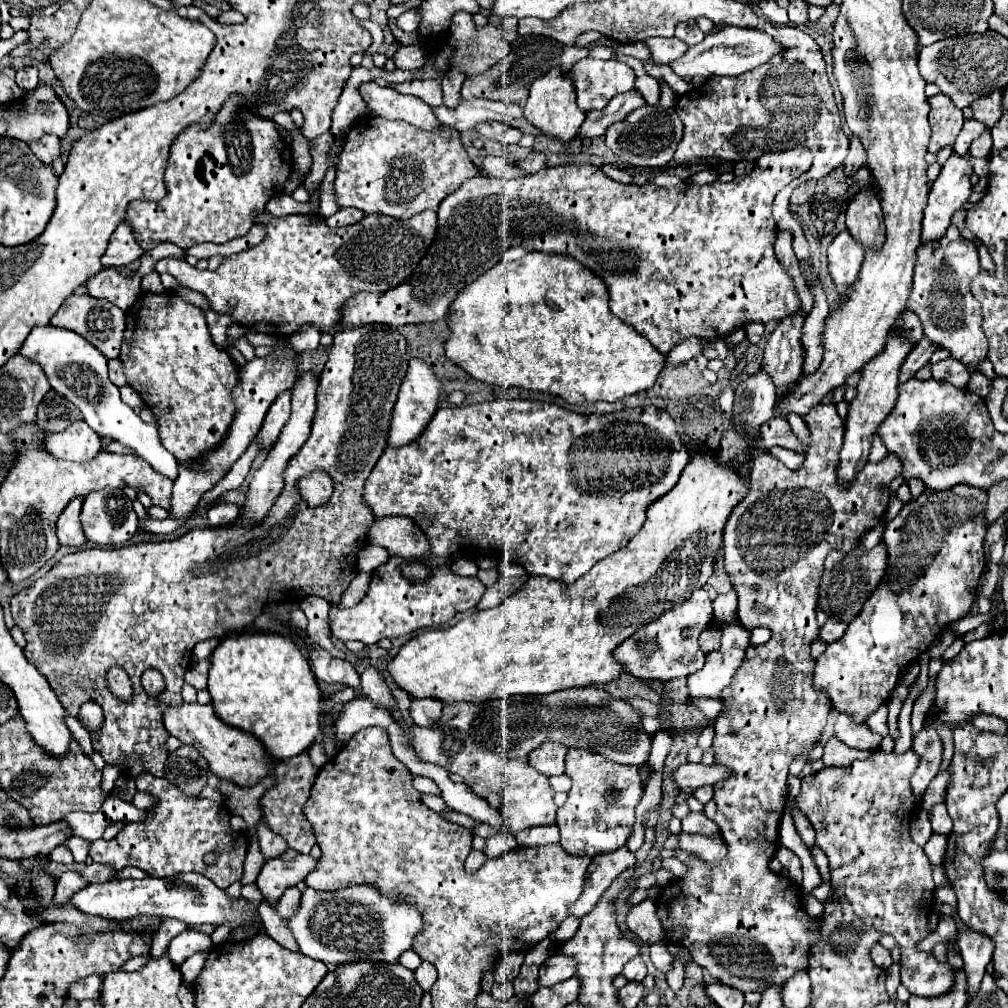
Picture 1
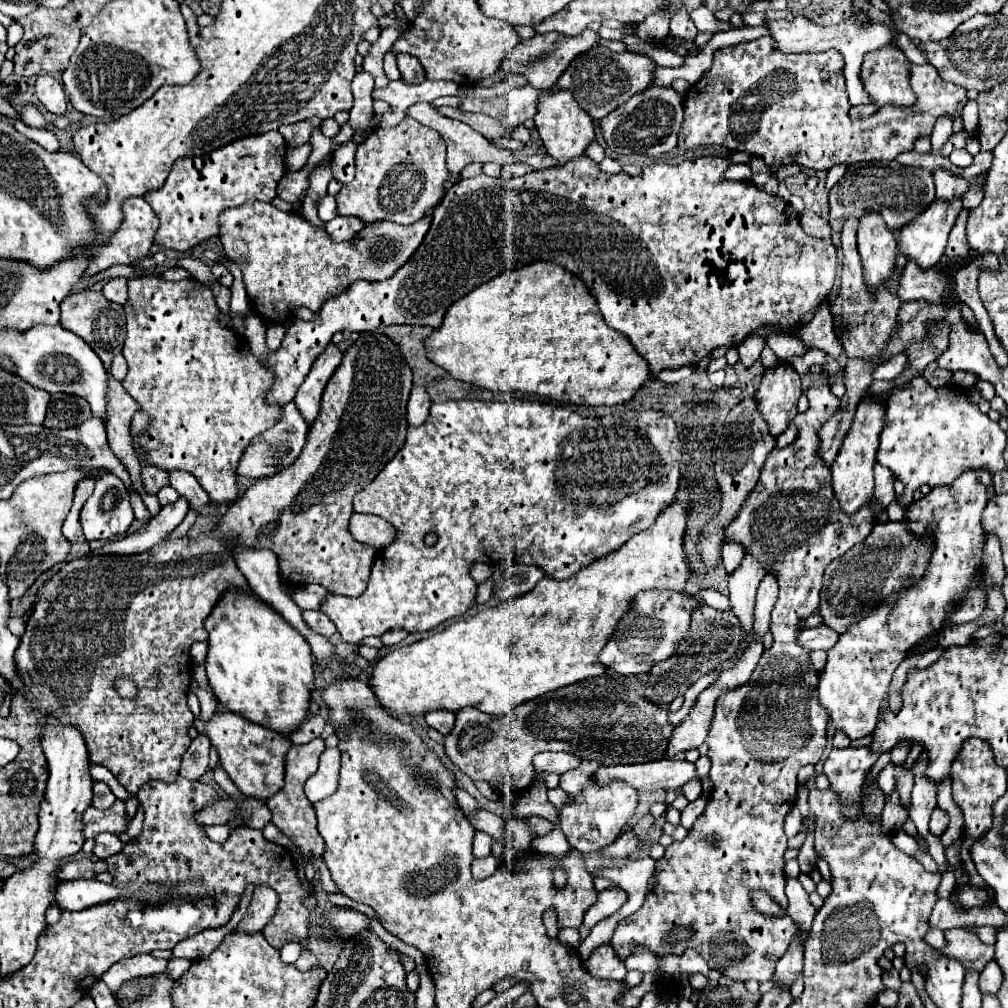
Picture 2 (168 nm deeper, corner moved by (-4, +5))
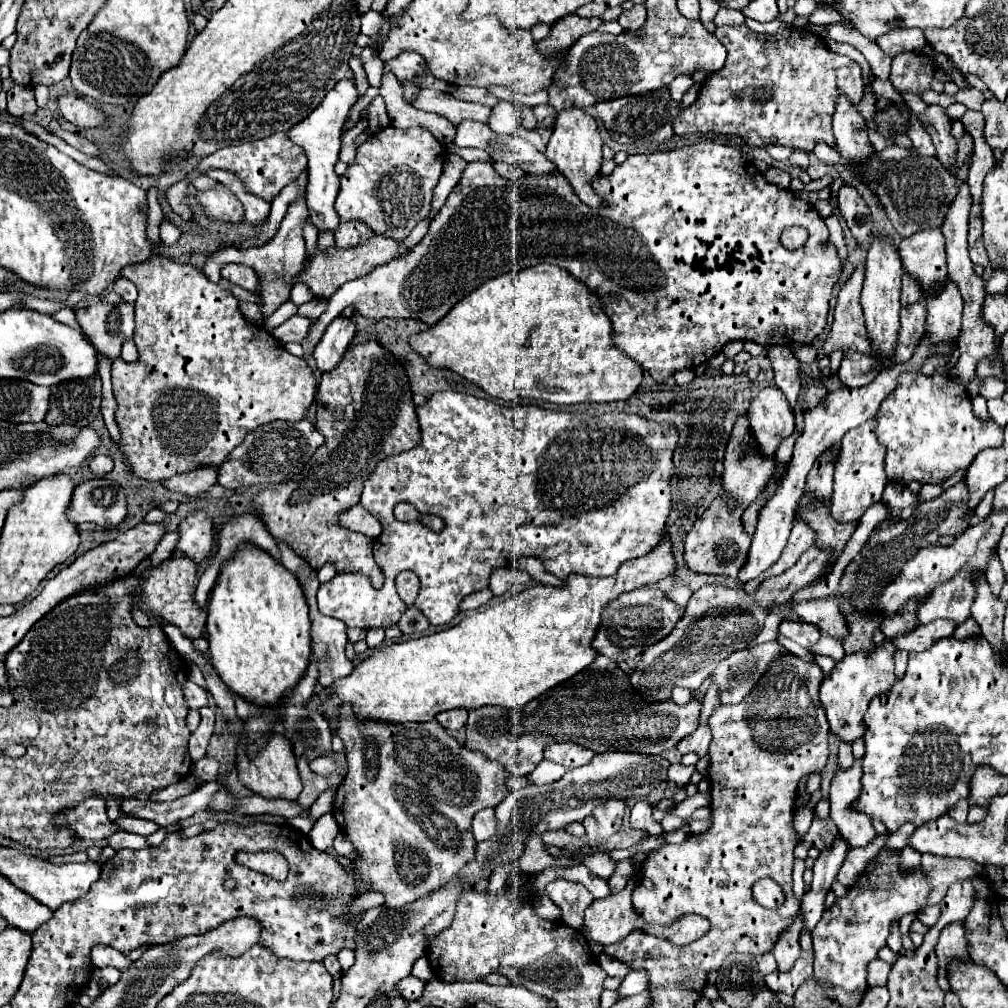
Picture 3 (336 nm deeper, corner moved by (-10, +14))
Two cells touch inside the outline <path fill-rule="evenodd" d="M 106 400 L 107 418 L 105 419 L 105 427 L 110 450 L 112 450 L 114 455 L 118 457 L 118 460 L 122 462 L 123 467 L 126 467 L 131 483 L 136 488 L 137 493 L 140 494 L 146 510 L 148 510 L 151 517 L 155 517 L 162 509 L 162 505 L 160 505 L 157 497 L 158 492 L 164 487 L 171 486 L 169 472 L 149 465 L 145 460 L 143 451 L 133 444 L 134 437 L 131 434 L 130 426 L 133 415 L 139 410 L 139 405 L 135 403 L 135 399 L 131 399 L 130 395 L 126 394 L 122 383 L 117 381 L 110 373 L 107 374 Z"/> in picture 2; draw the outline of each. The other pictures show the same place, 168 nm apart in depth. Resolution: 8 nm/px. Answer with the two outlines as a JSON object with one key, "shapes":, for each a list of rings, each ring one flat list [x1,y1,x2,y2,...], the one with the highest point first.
{"shapes":[[[110,373,107,374,107,386,106,386,106,412,107,418,105,419,105,427,107,431,107,442,109,443,110,450,118,457,118,460,122,462,123,467,128,470,129,477,132,485,136,488,137,493,140,494,140,498,144,502,146,510,150,513,151,517,155,517,160,513,162,505,160,505,157,494,151,494,146,492,146,488,143,485,142,479,142,467,138,456,135,452,135,445,133,444,133,435,131,434,131,421,133,415,139,410,138,403,135,403,135,399,131,399,130,395,126,394,126,390,120,381]],[[136,447,135,452,141,463,143,485,146,488,146,492,158,494,162,488,171,486,169,472,149,465,145,460,143,451,141,451,140,448]]]}

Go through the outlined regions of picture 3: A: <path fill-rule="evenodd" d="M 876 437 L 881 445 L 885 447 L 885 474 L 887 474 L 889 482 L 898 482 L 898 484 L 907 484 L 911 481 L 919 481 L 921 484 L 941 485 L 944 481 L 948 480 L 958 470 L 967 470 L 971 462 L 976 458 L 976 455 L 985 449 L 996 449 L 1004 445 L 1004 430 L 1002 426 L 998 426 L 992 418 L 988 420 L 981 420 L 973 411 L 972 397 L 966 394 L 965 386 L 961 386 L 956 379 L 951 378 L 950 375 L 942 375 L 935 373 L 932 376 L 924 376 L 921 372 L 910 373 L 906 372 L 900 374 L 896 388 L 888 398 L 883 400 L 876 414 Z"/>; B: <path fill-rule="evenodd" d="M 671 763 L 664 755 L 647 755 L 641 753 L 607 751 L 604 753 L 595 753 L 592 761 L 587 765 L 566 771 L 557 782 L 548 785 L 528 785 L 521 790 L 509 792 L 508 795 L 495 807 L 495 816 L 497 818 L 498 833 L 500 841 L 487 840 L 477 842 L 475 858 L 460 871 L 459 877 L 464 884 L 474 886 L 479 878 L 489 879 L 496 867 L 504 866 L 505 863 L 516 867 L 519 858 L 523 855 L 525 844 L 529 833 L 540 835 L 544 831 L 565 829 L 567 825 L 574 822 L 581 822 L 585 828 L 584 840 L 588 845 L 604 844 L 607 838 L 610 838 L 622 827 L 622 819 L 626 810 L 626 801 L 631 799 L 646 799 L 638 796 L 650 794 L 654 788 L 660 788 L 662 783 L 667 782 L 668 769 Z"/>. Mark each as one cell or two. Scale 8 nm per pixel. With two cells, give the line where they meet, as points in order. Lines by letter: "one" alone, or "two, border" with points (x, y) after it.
A: one
B: two, border (626, 800), (624, 798), (611, 797), (599, 804), (582, 822)

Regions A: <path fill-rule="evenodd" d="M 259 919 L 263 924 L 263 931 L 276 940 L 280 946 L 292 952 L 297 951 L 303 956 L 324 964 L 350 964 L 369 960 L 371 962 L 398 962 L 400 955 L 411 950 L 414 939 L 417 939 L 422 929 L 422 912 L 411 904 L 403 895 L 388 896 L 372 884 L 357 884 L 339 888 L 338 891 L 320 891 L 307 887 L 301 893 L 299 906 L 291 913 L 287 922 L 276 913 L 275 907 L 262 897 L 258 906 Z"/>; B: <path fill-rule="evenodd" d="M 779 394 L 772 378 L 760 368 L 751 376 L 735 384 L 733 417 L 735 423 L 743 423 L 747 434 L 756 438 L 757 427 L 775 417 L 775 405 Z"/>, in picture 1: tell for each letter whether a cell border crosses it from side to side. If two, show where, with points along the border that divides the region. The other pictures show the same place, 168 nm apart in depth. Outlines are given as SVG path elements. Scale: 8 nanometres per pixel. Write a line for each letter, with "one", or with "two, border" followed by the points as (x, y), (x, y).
A: two, border (285, 922), (285, 926), (297, 946), (297, 951)
B: one

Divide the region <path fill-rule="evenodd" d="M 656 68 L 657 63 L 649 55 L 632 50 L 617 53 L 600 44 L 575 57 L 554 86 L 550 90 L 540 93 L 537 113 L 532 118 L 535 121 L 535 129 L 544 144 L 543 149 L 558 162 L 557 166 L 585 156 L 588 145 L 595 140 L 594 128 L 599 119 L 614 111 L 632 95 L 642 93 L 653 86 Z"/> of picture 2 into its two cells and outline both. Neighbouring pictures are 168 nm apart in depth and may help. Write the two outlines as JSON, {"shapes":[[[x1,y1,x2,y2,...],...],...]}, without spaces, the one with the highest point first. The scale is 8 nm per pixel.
{"shapes":[[[598,44,575,57,548,91,570,91,580,107,598,123,599,119,614,111,629,97,653,86,656,68,657,63,649,55,632,50,617,53]],[[542,91,537,104,537,113,532,119,544,144,543,149,558,162,557,166,585,156,588,145,595,140,596,122,585,109,580,107,570,91]]]}

